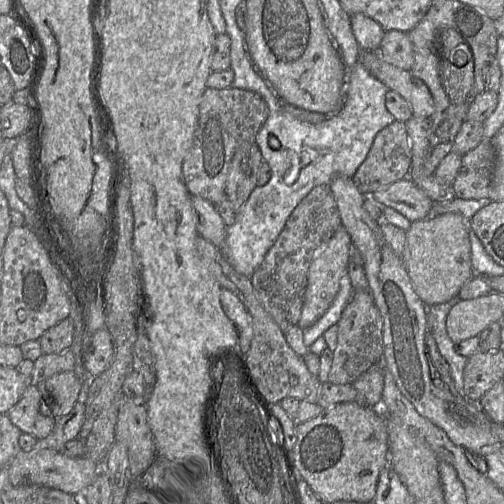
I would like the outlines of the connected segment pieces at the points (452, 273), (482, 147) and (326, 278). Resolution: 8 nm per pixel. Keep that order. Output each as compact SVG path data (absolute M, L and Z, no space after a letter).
M458 213L412 222L406 231L402 260L415 292L426 306L455 301L461 287L474 275L469 233L469 220Z
M483 139L479 145L462 156L461 167L451 186L455 197L461 199L486 199L496 164L496 152L491 139Z
M340 226L313 258L308 272L304 302L298 322L300 328L305 329L315 324L330 307L339 291L342 276L348 272L351 260L351 245L352 241L349 233Z

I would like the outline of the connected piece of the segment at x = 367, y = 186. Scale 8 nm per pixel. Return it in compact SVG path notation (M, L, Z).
M395 120L378 132L366 159L351 179L358 190L366 196L408 177L411 161L412 150L406 122Z

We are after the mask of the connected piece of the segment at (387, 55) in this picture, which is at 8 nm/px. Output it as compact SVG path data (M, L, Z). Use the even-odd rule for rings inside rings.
M385 31L379 51L386 62L401 69L411 70L414 64L414 48L408 32Z

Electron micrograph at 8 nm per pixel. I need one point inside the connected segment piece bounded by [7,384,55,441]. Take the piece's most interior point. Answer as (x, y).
(26, 415)

